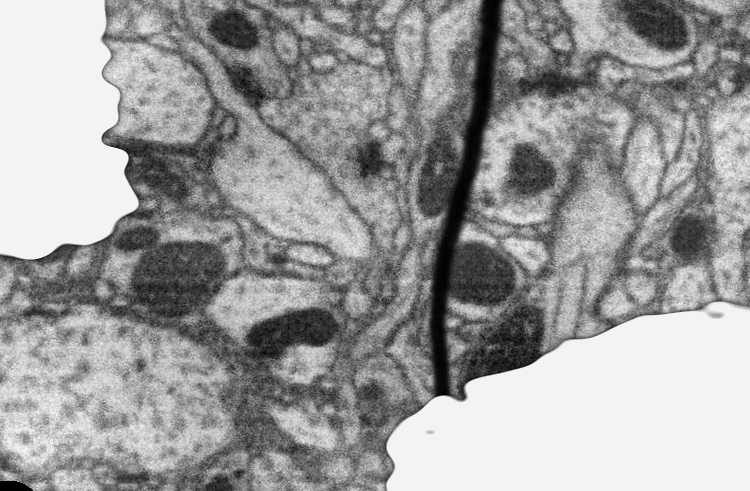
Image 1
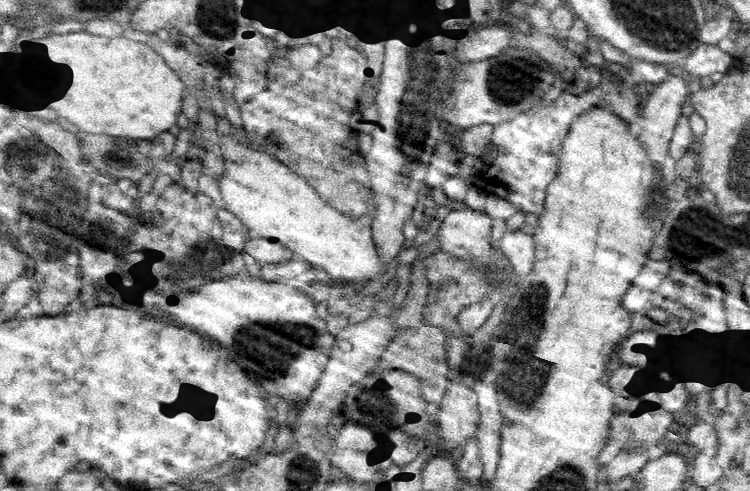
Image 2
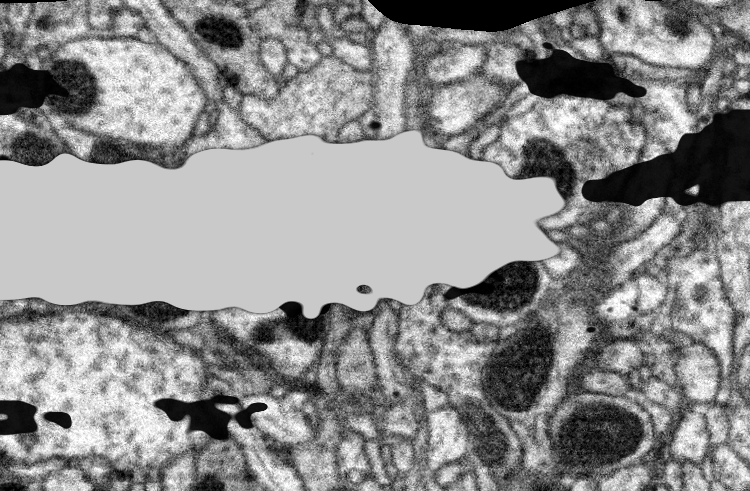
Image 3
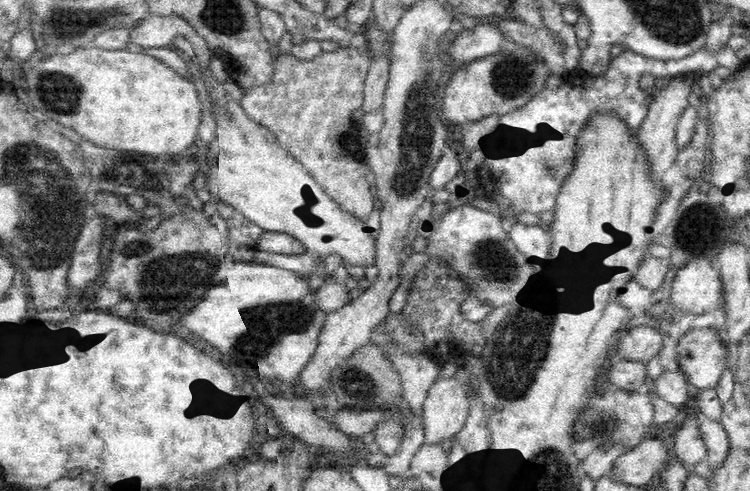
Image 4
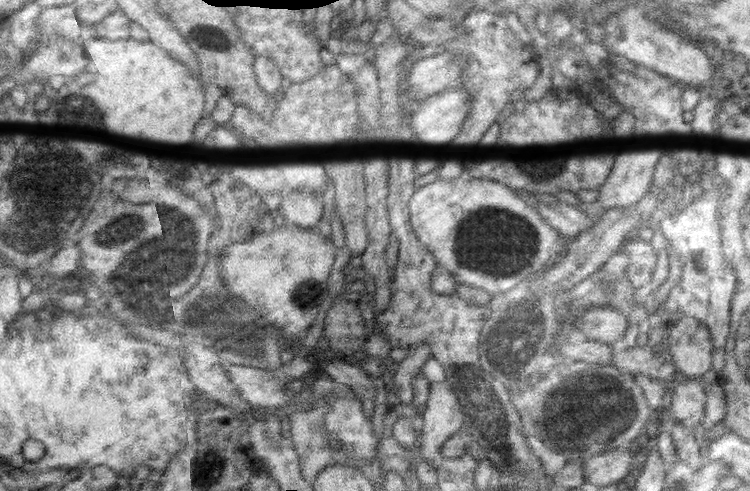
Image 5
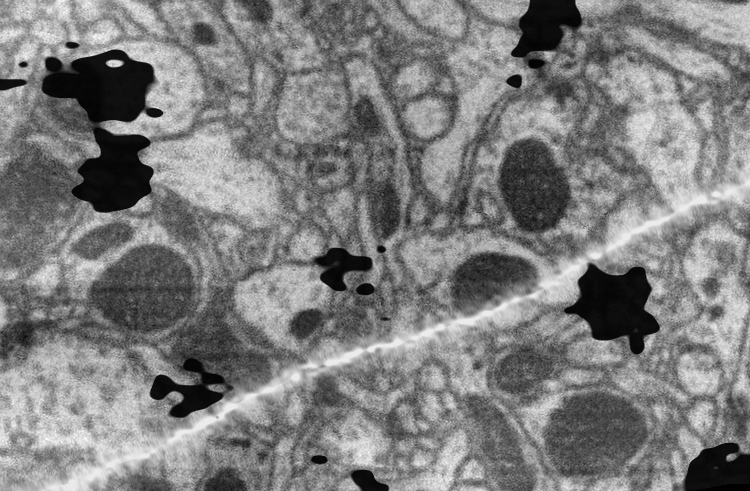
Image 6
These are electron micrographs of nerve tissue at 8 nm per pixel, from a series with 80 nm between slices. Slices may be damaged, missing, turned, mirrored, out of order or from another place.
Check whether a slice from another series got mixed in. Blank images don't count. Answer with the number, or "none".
none

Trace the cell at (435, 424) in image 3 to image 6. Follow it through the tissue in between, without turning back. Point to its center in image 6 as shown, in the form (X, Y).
(436, 483)

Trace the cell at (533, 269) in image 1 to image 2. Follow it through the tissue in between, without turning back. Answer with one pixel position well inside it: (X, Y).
(521, 249)

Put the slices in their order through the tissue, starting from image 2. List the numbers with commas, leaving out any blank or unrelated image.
2, 4, 1, 3, 5, 6

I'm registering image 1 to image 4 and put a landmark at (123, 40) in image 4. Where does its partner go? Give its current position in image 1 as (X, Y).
(128, 30)

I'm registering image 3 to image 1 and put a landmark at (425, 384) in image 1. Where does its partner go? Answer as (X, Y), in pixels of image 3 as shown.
(404, 382)

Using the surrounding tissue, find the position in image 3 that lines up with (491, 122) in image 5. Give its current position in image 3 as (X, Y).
(496, 114)

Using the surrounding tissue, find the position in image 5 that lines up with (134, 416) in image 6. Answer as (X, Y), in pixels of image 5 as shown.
(145, 419)

